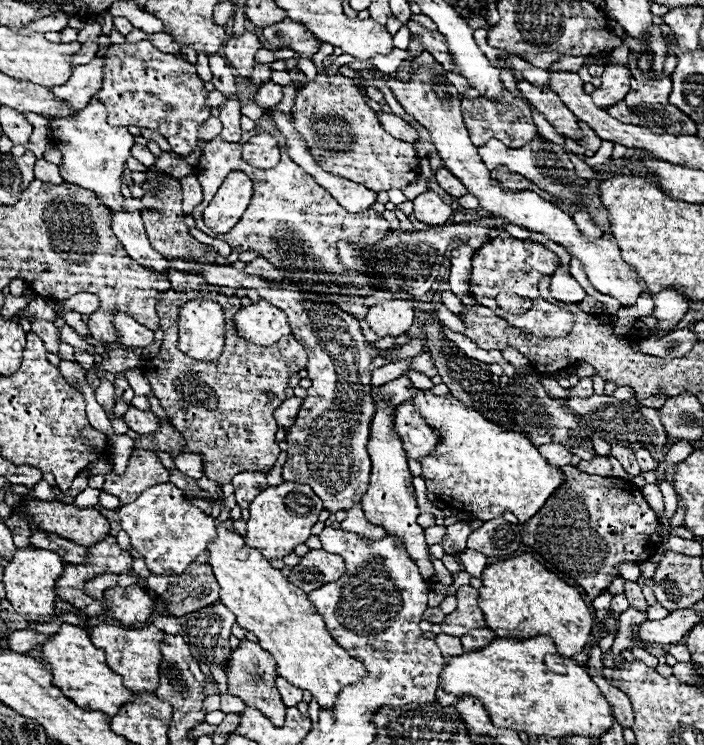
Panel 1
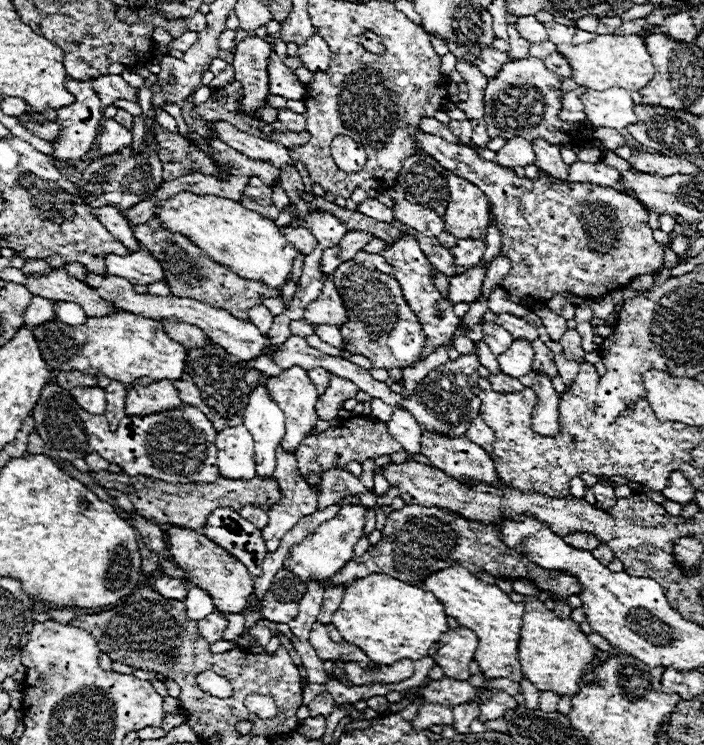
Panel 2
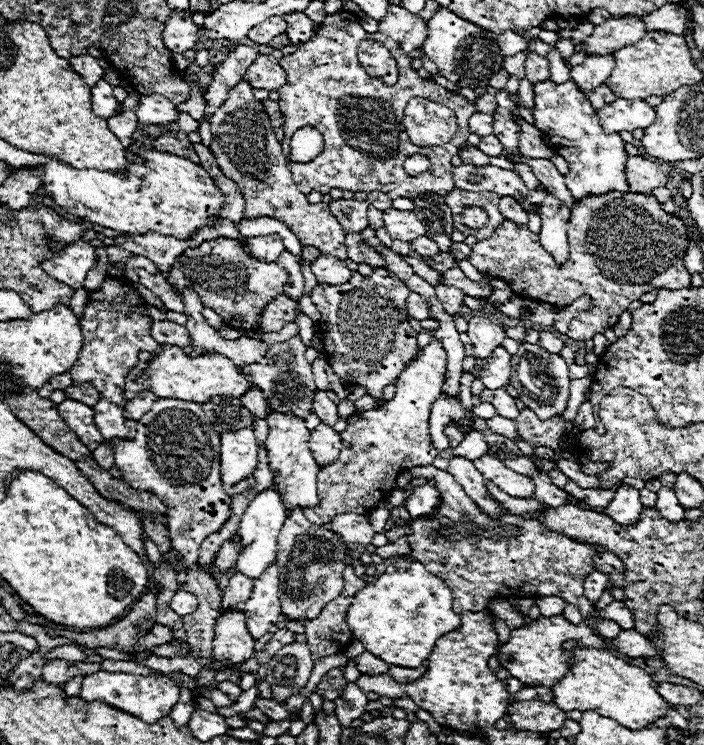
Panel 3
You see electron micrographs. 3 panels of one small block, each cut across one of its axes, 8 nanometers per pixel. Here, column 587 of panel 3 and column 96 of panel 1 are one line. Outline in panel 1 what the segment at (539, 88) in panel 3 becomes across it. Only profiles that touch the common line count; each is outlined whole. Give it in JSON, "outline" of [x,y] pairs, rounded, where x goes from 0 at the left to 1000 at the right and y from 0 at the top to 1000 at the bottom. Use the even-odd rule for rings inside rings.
{"outline":[[[131,132],[125,142],[111,148],[105,156],[71,161],[71,185],[88,204],[85,236],[91,244],[131,255],[156,282],[173,282],[176,263],[170,260],[170,239],[176,231],[176,217],[185,209],[185,199],[190,196],[190,183],[176,169],[156,169],[151,158],[151,142],[139,132]]]}

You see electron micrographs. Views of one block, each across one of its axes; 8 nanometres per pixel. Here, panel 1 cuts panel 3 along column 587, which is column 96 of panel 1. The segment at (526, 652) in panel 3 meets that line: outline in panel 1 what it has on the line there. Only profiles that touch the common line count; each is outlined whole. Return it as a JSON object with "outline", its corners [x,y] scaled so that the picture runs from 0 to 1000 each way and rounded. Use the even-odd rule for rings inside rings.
{"outline":[[[139,838],[128,840],[125,851],[134,862],[136,870],[145,870],[151,875],[151,891],[173,907],[173,918],[185,923],[188,929],[210,926],[219,929],[224,923],[227,907],[224,907],[224,894],[227,894],[227,856],[233,854],[230,846],[222,840],[207,840],[207,843],[176,843],[168,838]]]}

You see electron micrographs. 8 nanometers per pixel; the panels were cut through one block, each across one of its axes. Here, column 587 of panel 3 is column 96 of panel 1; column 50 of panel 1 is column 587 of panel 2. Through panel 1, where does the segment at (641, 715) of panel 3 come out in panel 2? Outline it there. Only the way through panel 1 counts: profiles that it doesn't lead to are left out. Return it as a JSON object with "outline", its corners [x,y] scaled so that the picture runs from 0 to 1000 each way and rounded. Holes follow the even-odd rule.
{"outline":[[[759,800],[744,805],[744,832],[741,856],[736,864],[736,886],[744,907],[770,929],[787,929],[793,934],[815,934],[824,926],[824,913],[835,905],[847,886],[847,870],[841,870],[835,854],[824,846],[824,838],[810,830],[795,830],[778,819]]]}

